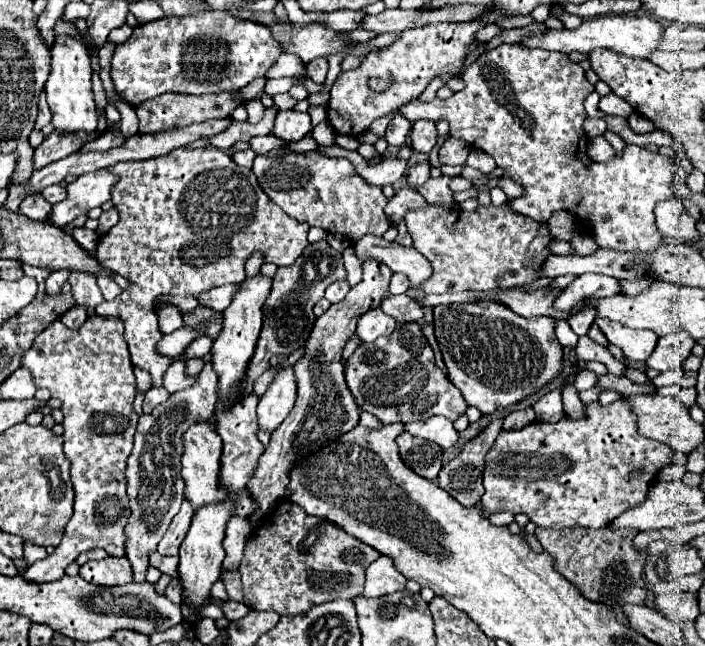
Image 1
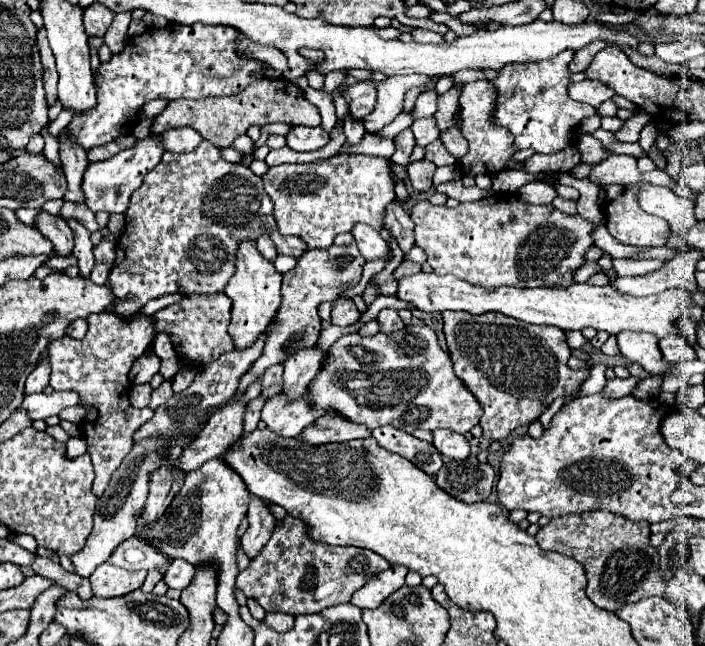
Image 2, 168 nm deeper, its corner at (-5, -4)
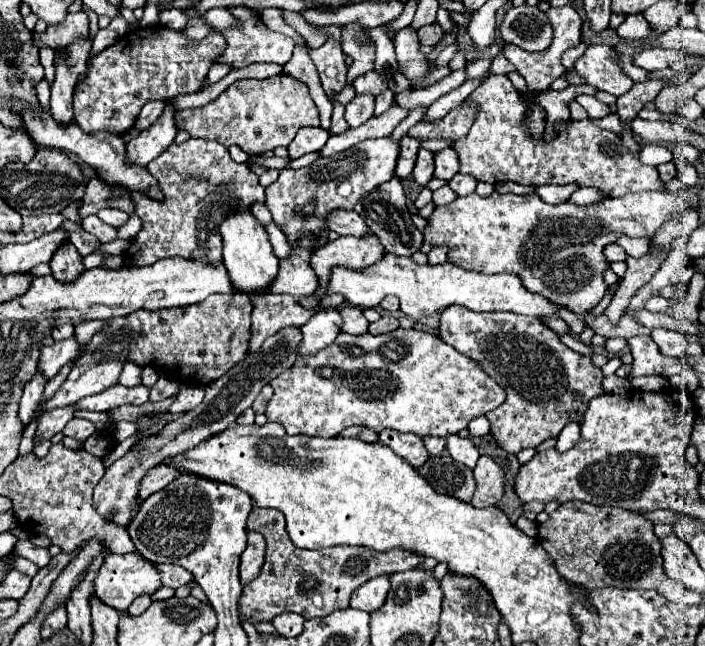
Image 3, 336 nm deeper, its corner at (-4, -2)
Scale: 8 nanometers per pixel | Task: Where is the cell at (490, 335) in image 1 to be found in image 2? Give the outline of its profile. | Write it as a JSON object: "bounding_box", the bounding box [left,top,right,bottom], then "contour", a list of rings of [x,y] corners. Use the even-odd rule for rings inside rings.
{"bounding_box":[444,312,590,440],"contour":[[[444,312],[444,334],[448,342],[448,352],[454,364],[454,374],[464,382],[464,386],[476,396],[484,414],[480,418],[480,426],[484,430],[484,438],[502,440],[514,428],[534,422],[540,414],[556,400],[558,396],[568,396],[580,388],[580,382],[590,374],[588,370],[570,370],[570,346],[564,340],[564,332],[552,326],[534,326],[520,324],[520,320],[512,320],[504,314],[470,314],[470,312]]]}

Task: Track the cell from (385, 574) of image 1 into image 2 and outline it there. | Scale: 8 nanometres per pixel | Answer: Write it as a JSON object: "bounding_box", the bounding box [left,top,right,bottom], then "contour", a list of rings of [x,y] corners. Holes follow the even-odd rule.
{"bounding_box":[350,566,408,608],"contour":[[[390,566],[388,570],[372,576],[372,580],[368,580],[368,584],[360,588],[350,602],[358,608],[378,608],[392,592],[404,586],[406,574],[408,570],[404,570],[402,566]]]}

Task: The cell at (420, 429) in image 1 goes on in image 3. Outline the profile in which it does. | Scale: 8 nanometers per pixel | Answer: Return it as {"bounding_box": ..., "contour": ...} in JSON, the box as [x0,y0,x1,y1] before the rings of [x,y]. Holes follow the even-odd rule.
{"bounding_box":[447,434,481,470],"contour":[[[457,434],[447,438],[447,450],[449,450],[449,454],[453,456],[455,462],[459,462],[459,464],[463,464],[463,466],[467,466],[471,470],[475,468],[477,458],[481,456],[479,450],[471,444],[469,438],[459,438]]]}

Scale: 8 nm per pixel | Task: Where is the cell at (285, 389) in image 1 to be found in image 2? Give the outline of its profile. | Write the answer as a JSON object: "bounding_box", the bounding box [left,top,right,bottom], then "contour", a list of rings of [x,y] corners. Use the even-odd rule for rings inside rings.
{"bounding_box":[282,348,324,400],"contour":[[[306,348],[302,352],[296,352],[284,362],[284,374],[282,374],[282,394],[288,396],[288,400],[298,400],[312,378],[320,370],[320,362],[324,360],[324,352],[312,348]]]}

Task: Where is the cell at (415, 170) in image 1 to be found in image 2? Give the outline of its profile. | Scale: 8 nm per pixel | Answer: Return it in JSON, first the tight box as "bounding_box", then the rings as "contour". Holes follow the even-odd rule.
{"bounding_box":[408,160,436,192],"contour":[[[420,160],[416,164],[408,164],[408,176],[410,182],[414,186],[414,190],[418,192],[426,192],[432,188],[432,176],[434,176],[436,166],[428,160]]]}

